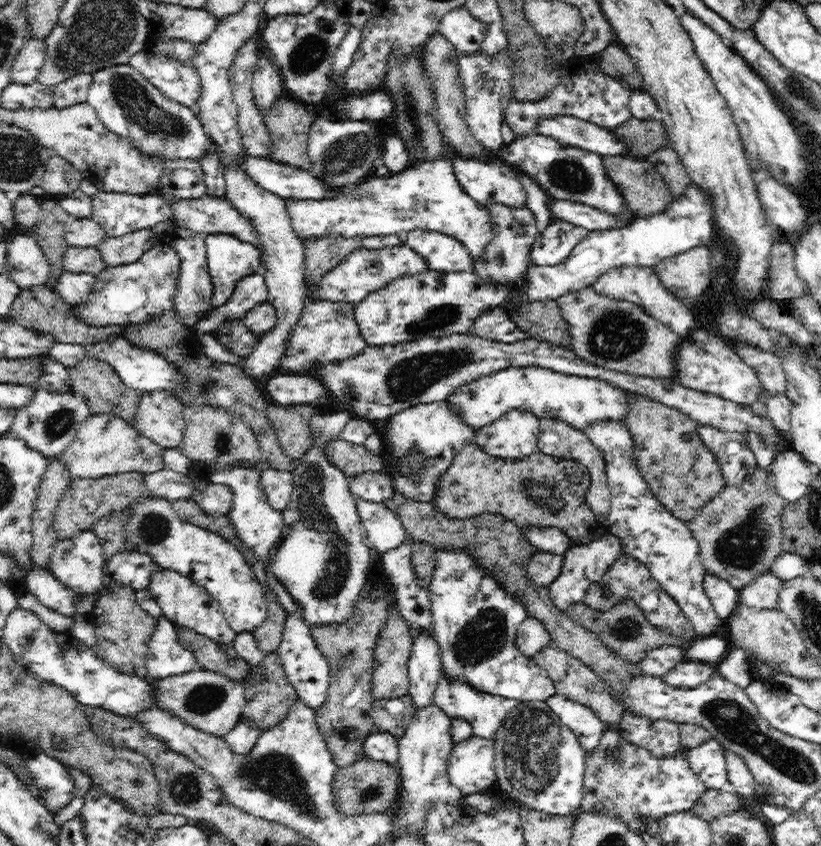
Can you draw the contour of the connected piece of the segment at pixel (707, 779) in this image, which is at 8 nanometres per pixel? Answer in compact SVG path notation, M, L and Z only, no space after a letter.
M710 739L695 747L682 746L678 755L689 763L693 774L707 789L721 789L729 781L725 754L726 747L720 741Z

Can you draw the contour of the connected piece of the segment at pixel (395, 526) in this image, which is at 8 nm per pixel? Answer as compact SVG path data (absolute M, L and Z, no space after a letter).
M358 500L357 512L371 549L376 549L382 555L388 549L401 545L409 536L402 521L385 504Z

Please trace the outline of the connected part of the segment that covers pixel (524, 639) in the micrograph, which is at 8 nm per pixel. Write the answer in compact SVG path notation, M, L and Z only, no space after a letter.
M529 616L517 628L515 644L516 650L526 658L533 660L540 650L553 646L553 641L544 623L536 617Z

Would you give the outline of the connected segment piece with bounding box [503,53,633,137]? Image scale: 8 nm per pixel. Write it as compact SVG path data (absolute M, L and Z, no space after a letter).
M600 53L590 56L572 56L564 64L559 65L559 81L546 96L537 101L513 99L503 117L510 125L510 129L518 137L535 134L537 122L541 118L554 115L574 116L609 130L620 128L633 117L629 107L633 91L620 77L612 77L600 71L596 63L598 60L600 60Z

